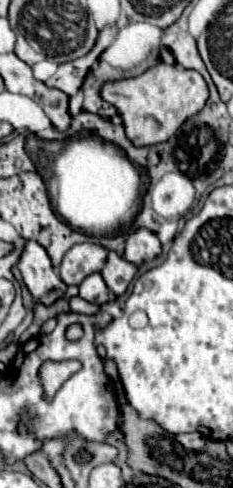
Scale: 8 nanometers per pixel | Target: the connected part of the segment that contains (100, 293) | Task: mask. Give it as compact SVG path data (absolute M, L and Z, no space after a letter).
M101 273L87 275L87 279L83 279L83 283L79 285L79 295L83 299L87 299L89 303L95 303L95 305L107 303L109 301L109 289L107 289Z

